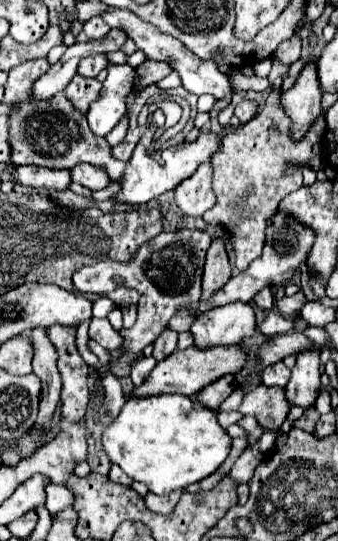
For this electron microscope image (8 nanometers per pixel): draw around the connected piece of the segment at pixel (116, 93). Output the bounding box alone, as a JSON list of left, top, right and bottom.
[87,65,135,137]

